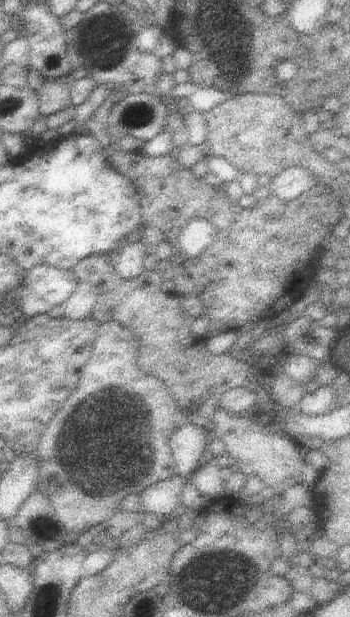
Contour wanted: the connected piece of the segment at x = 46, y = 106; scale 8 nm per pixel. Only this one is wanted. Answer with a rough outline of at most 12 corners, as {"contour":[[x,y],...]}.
{"contour":[[44,80],[34,90],[40,116],[70,106],[70,80]]}

